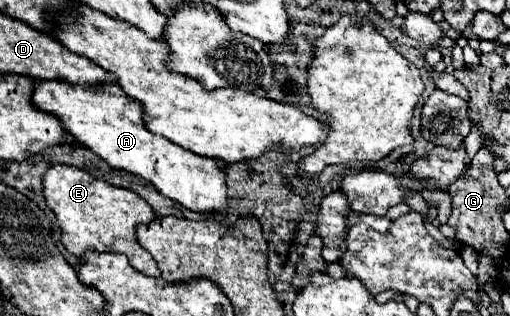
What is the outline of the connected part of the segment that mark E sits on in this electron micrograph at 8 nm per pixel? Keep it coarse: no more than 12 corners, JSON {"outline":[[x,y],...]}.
{"outline":[[71,165],[43,175],[61,243],[123,253],[161,277],[135,239],[155,219],[137,193]]}

